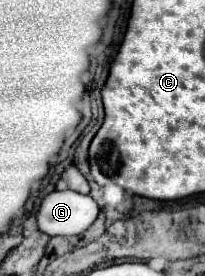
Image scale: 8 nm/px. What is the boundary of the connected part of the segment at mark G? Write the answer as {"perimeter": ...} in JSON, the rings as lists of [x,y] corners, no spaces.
{"perimeter":[[[54,190],[42,198],[36,210],[36,224],[38,230],[50,238],[78,236],[92,226],[98,212],[92,196]]]}

